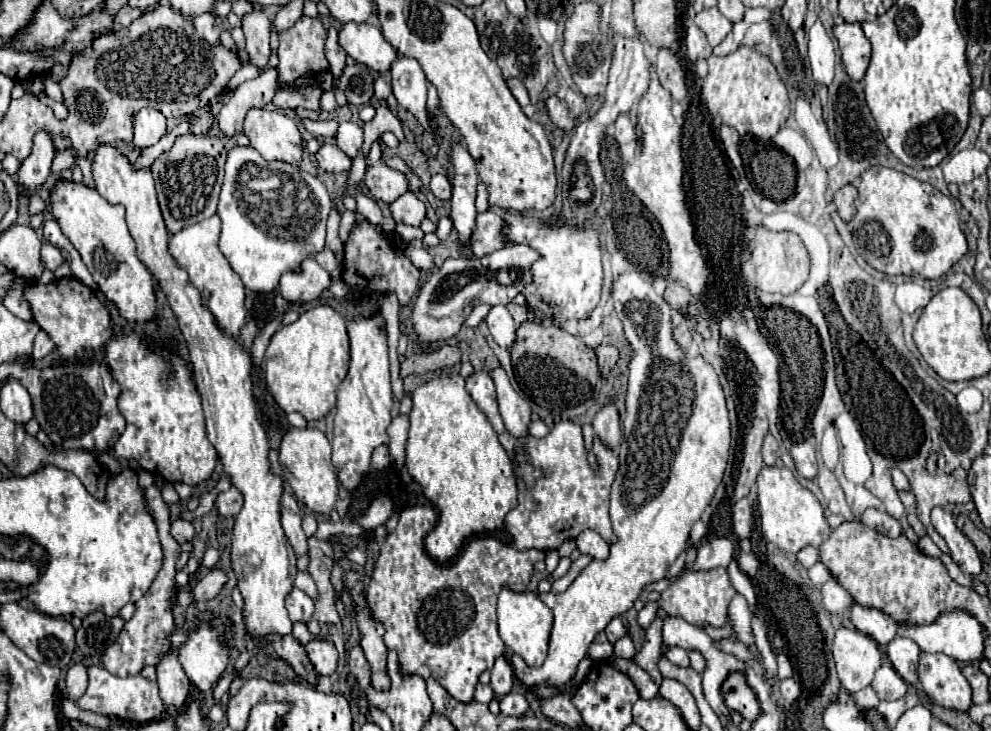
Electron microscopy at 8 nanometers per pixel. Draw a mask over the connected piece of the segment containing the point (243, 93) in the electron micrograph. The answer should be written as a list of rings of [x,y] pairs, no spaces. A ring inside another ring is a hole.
[[[268,70],[254,80],[240,84],[232,96],[226,98],[220,110],[220,130],[224,136],[234,136],[242,130],[244,116],[250,108],[264,108],[276,94],[276,70]]]

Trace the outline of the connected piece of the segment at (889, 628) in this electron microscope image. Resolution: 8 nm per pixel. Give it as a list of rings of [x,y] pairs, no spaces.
[[[854,606],[850,620],[862,634],[870,636],[880,646],[886,646],[896,636],[896,620],[878,608]]]

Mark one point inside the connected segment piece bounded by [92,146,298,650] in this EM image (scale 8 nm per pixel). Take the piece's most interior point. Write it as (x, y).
(263, 560)

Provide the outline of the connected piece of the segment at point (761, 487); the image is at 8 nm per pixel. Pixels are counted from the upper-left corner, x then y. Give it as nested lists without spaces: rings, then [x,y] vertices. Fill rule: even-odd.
[[[764,466],[758,474],[758,510],[764,538],[792,554],[798,554],[806,546],[820,546],[832,532],[818,498],[800,486],[786,466]]]

